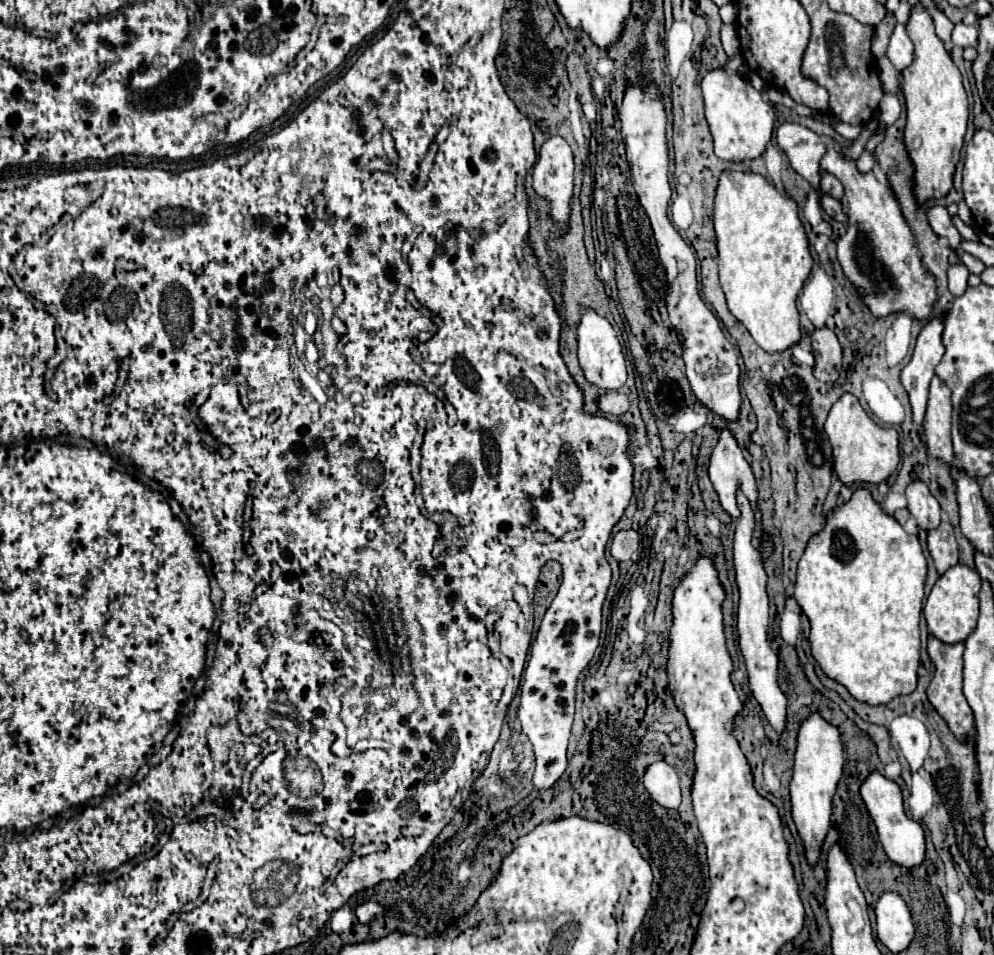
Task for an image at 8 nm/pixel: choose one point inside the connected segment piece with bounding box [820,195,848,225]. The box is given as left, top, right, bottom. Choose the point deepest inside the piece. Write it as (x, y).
(829, 204)

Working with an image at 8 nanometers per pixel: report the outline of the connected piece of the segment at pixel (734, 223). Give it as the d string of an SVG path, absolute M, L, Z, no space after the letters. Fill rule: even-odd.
M726 171L714 201L720 285L730 313L766 353L782 353L800 341L796 297L810 275L812 255L796 203L762 175Z

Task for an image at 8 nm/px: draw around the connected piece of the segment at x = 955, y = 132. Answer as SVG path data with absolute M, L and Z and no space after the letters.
M920 3L912 7L906 29L914 43L914 63L902 71L902 93L906 101L904 145L914 165L914 197L918 207L922 207L930 199L946 197L952 189L954 169L960 161L966 135L968 99L962 87L962 75L944 49L944 43L936 37L930 13Z

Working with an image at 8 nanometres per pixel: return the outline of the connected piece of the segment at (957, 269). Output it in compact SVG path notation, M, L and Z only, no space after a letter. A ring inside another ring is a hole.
M954 265L948 269L948 289L954 297L958 297L966 291L968 275L970 275L970 271L964 265Z

